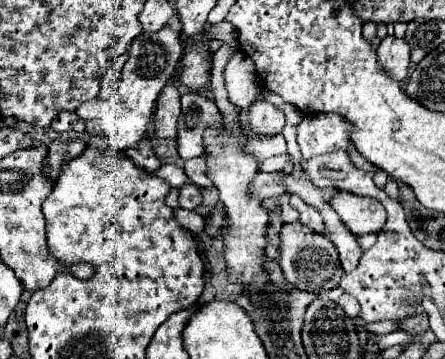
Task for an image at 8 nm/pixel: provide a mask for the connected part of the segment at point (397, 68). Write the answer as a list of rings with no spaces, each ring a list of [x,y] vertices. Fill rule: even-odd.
[[[387,36],[377,48],[377,62],[393,80],[403,80],[409,68],[409,46],[405,40]]]

